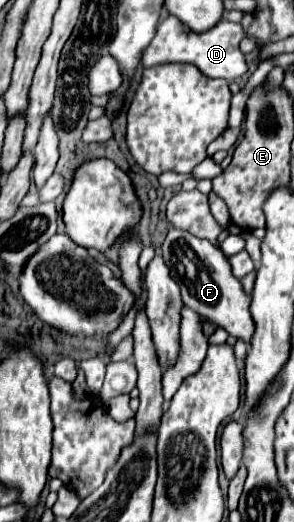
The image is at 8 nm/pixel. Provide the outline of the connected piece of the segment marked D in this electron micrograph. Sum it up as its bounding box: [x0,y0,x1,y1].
[142,16,248,82]

